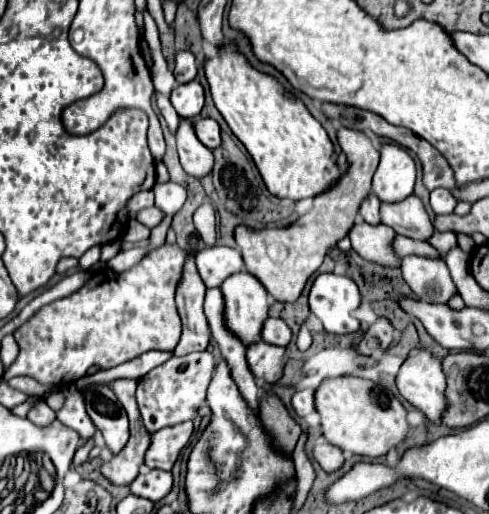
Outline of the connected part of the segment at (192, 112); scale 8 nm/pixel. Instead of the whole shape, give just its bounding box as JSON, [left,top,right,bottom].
[170,81,204,119]

